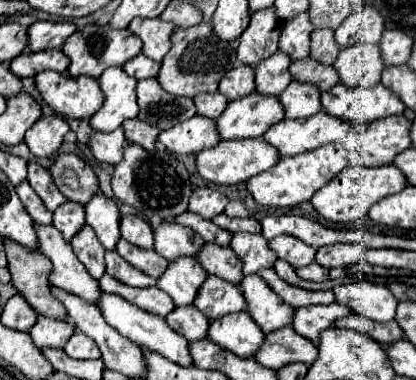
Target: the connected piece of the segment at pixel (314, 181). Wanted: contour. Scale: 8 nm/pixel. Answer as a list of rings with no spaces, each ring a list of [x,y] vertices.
[[[327,144],[327,146],[321,146],[321,148],[305,152],[305,154],[285,156],[273,168],[253,176],[247,182],[247,190],[251,192],[253,200],[261,206],[269,206],[269,208],[297,206],[301,202],[311,200],[311,196],[321,186],[325,186],[329,180],[333,180],[345,166],[347,166],[347,150],[339,144]]]

